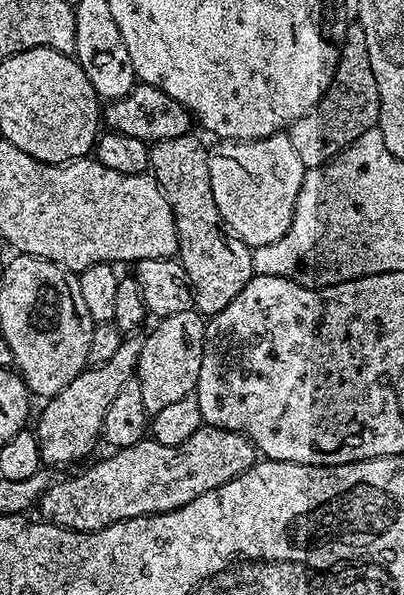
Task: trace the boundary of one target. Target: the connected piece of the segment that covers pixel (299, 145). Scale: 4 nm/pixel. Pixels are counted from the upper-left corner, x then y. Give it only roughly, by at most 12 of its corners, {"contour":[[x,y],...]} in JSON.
{"contour":[[350,24],[326,92],[287,127],[324,166],[380,120],[366,32]]}

